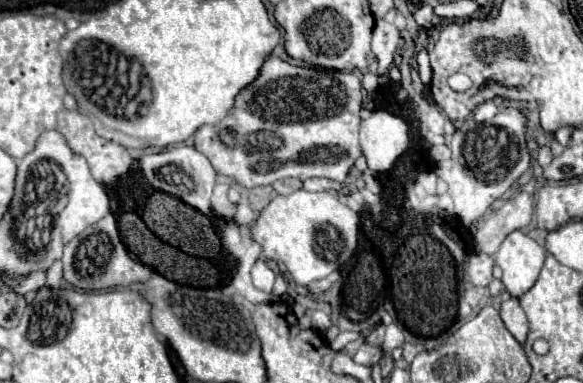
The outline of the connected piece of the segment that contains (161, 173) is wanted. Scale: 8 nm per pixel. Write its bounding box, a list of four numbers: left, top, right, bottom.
[140,145,216,215]

